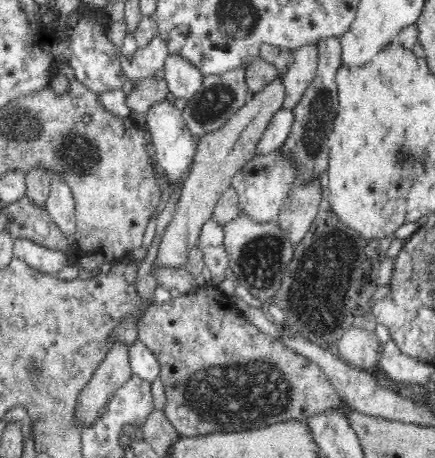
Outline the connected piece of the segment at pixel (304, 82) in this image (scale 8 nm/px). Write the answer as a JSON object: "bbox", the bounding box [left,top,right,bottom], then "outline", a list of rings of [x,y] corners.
{"bbox":[280,42,318,109],"outline":[[[310,42],[291,51],[290,64],[280,74],[284,108],[294,109],[312,82],[317,71],[318,49],[318,42]]]}

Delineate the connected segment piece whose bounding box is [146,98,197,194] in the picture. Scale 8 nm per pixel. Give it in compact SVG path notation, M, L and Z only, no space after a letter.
M166 98L150 104L146 116L157 164L162 170L162 175L168 179L169 188L167 191L168 194L171 194L177 183L181 181L184 172L193 164L197 139L189 131L183 113L176 106L170 104Z

